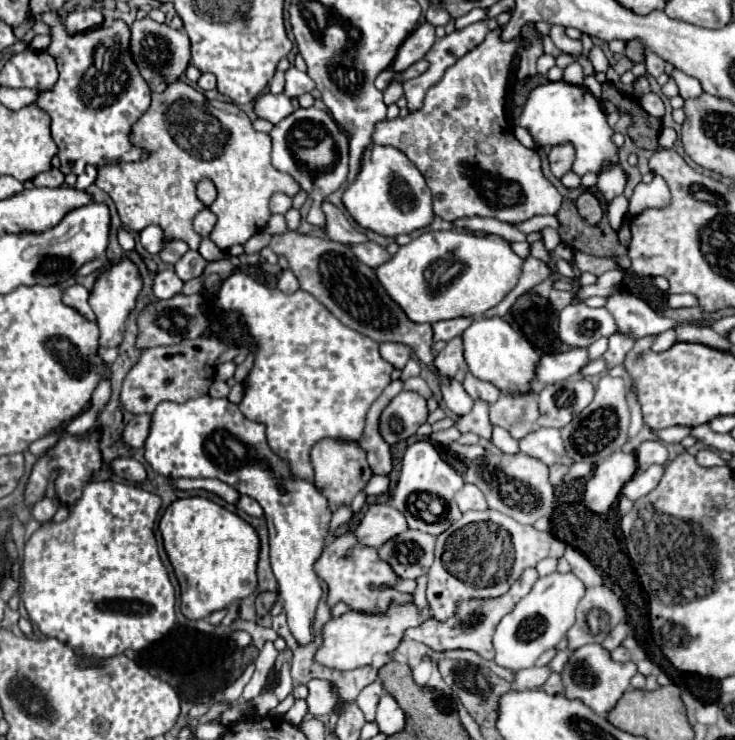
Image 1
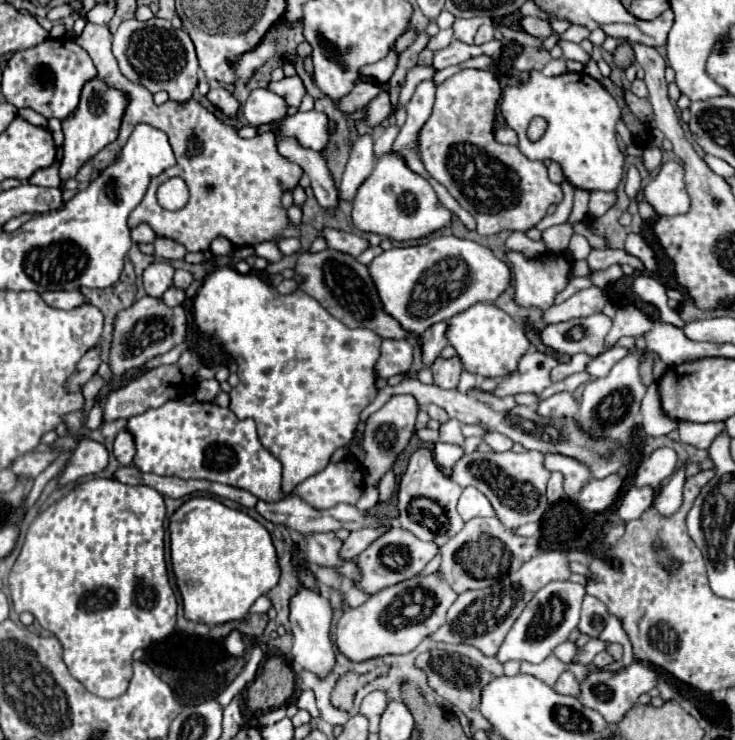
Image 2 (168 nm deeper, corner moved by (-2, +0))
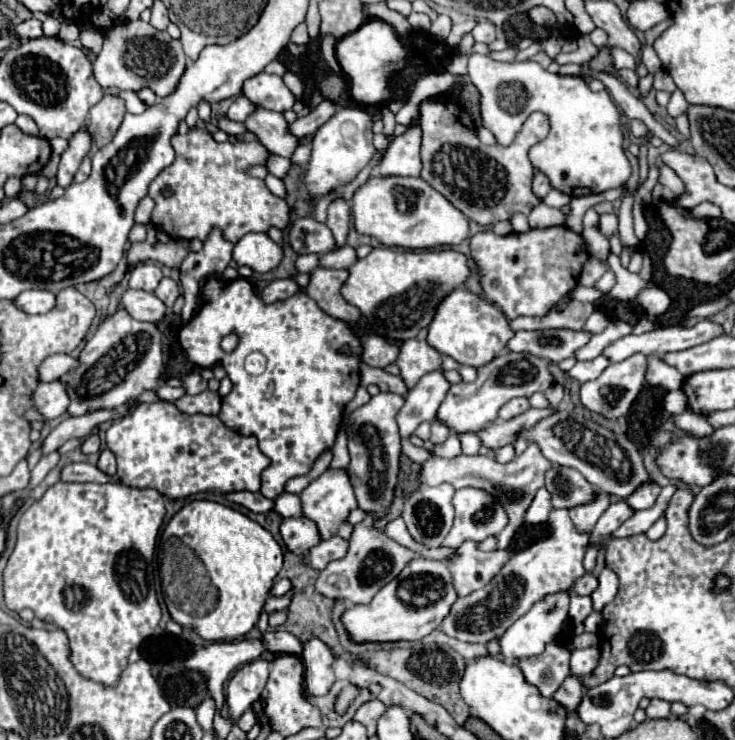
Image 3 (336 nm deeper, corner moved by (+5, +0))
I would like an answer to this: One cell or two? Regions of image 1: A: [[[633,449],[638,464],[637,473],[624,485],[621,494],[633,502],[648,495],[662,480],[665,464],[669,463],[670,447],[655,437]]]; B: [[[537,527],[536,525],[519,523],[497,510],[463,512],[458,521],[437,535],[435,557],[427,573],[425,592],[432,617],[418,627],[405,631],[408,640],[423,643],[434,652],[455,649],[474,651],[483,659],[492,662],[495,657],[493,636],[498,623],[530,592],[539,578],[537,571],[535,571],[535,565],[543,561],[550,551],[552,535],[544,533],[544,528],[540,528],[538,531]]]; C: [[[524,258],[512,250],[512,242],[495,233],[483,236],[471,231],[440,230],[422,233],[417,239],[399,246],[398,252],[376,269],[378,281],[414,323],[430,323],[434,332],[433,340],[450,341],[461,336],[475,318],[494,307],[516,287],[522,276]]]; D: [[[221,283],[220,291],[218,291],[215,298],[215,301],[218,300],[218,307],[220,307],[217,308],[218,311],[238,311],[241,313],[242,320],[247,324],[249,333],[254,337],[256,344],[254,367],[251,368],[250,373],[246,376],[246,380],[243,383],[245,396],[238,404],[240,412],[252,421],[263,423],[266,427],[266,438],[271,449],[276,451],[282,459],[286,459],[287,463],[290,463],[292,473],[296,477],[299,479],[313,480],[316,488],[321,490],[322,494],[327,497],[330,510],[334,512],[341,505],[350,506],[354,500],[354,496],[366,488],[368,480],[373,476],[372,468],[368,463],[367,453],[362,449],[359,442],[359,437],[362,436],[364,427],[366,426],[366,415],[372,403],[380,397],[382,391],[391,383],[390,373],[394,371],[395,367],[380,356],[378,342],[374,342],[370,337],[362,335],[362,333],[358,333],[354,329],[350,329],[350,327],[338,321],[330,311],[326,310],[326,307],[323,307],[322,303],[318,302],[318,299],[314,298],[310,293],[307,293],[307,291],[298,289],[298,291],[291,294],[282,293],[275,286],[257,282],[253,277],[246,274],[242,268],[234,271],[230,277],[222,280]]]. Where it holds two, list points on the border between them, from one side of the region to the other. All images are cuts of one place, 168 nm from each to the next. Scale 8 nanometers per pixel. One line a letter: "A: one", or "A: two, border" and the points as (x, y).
A: two, border (664, 465), (655, 463), (637, 473)
B: two, border (534, 568), (527, 567), (507, 591), (495, 598), (466, 599), (444, 622), (432, 617)
C: two, border (475, 317), (462, 315), (455, 318), (438, 320), (432, 324)
D: two, border (358, 440), (343, 437), (321, 438), (309, 451), (312, 478)

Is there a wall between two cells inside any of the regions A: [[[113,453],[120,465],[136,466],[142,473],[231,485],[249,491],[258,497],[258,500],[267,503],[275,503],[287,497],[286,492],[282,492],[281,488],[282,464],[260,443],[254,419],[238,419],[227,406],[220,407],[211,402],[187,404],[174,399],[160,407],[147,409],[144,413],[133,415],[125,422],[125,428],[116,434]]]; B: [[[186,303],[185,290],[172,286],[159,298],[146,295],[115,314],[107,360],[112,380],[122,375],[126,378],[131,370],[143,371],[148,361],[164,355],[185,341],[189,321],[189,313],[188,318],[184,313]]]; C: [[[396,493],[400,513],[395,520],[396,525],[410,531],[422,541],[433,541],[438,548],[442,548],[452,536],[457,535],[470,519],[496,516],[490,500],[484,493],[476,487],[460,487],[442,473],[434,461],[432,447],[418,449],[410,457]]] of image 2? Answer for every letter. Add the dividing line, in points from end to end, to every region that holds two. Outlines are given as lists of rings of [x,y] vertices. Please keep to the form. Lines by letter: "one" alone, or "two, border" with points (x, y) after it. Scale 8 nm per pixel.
A: two, border (125, 428), (133, 439), (135, 451), (131, 461), (133, 464)
B: two, border (158, 298), (171, 307), (177, 304), (183, 306)
C: two, border (463, 488), (457, 499), (456, 509), (465, 521)

